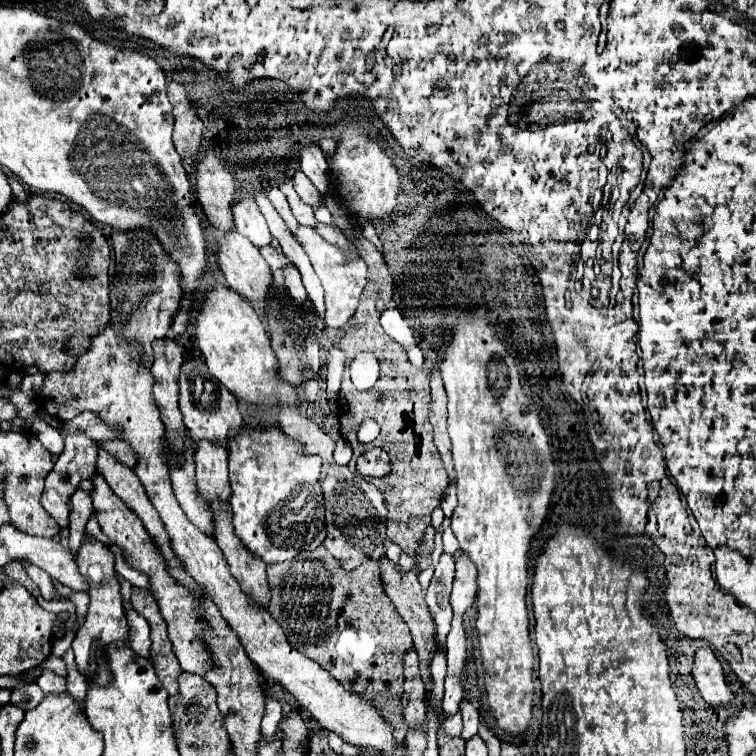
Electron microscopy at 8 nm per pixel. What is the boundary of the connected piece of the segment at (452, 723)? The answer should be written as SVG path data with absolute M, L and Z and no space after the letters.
M456 714L454 718L444 720L444 732L448 736L460 736L460 732L462 732L462 716Z

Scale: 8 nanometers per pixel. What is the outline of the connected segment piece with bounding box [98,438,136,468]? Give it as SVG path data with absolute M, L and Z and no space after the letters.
M112 438L112 440L98 442L98 446L102 446L104 450L108 450L110 454L114 454L122 464L126 464L130 468L136 466L136 454L132 454L132 448L128 446L128 442L124 442L120 438Z

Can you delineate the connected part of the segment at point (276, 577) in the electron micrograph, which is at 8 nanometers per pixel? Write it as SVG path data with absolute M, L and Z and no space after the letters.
M320 546L318 552L312 552L312 558L270 564L266 572L272 590L268 612L284 630L288 642L328 670L348 692L368 698L404 746L408 726L402 718L402 662L404 652L412 650L412 636L382 588L378 564L364 562L364 566L346 572Z

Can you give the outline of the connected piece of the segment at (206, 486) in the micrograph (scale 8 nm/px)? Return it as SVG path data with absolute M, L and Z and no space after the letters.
M200 442L196 446L196 484L200 494L210 504L212 498L230 498L228 486L228 450L224 446L212 446L212 442Z

